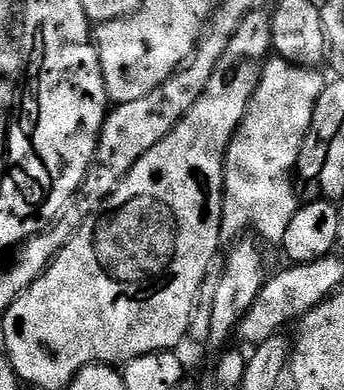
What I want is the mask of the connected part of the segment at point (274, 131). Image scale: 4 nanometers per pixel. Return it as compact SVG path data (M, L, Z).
M280 58L266 60L259 86L247 106L247 114L237 127L225 155L225 201L220 220L222 241L236 241L242 234L248 233L245 232L248 228L254 228L262 241L265 239L269 244L280 245L283 234L287 234L287 226L291 226L291 218L295 218L299 207L299 197L295 191L297 159L326 83L327 77L321 70L300 68L299 65Z

